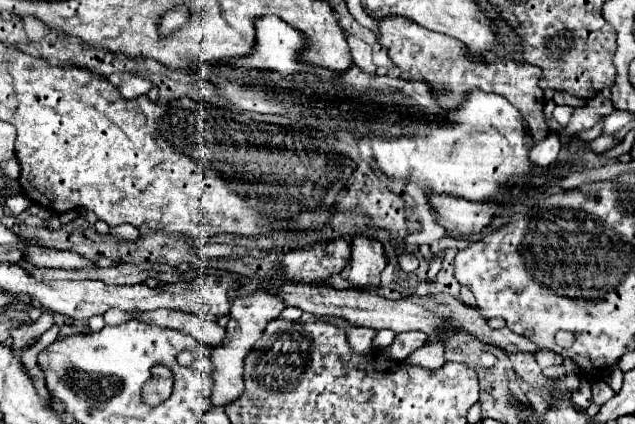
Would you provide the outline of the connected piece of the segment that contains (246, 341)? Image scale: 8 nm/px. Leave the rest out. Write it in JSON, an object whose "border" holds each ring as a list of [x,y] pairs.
{"border":[[[259,289],[253,295],[241,295],[233,299],[229,323],[227,323],[227,335],[225,339],[211,351],[211,375],[213,375],[213,387],[211,387],[211,407],[225,407],[233,401],[237,401],[243,395],[243,359],[251,351],[253,343],[263,335],[265,325],[279,317],[281,311],[287,305],[281,297],[273,295],[269,289]]]}

